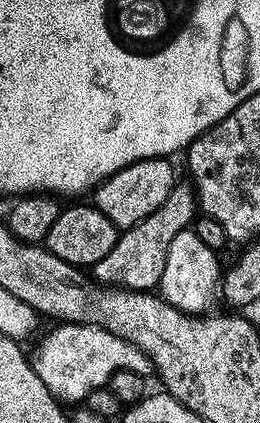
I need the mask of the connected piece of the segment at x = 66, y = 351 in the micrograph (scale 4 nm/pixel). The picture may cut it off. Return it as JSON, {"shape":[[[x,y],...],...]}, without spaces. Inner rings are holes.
{"shape":[[[61,323],[53,329],[37,345],[37,350],[31,353],[33,370],[43,379],[43,387],[51,391],[51,395],[62,403],[77,401],[73,403],[88,402],[90,395],[96,389],[106,388],[111,379],[119,371],[135,371],[142,375],[150,372],[149,358],[143,355],[143,351],[136,349],[131,343],[127,343],[122,337],[117,337],[109,329],[103,329],[99,325],[74,325],[72,323]]]}

